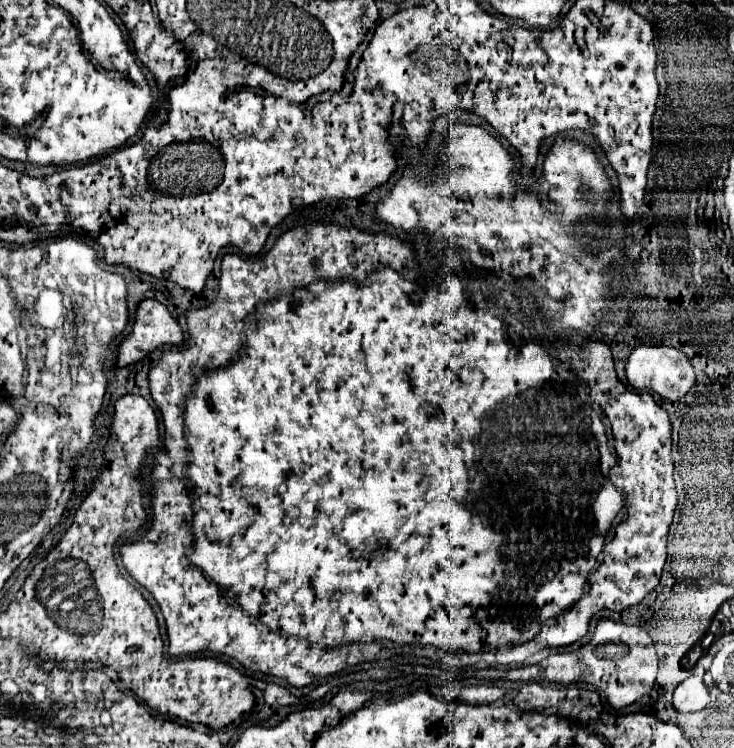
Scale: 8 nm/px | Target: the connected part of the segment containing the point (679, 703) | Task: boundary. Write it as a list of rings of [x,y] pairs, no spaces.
[[[691,676],[687,680],[683,680],[675,692],[673,692],[673,706],[677,712],[681,714],[689,714],[689,712],[701,712],[703,708],[709,706],[709,690],[707,684],[703,682],[703,678],[699,676]]]

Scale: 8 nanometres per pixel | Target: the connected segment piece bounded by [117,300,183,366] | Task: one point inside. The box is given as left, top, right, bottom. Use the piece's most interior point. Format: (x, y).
(154, 327)

